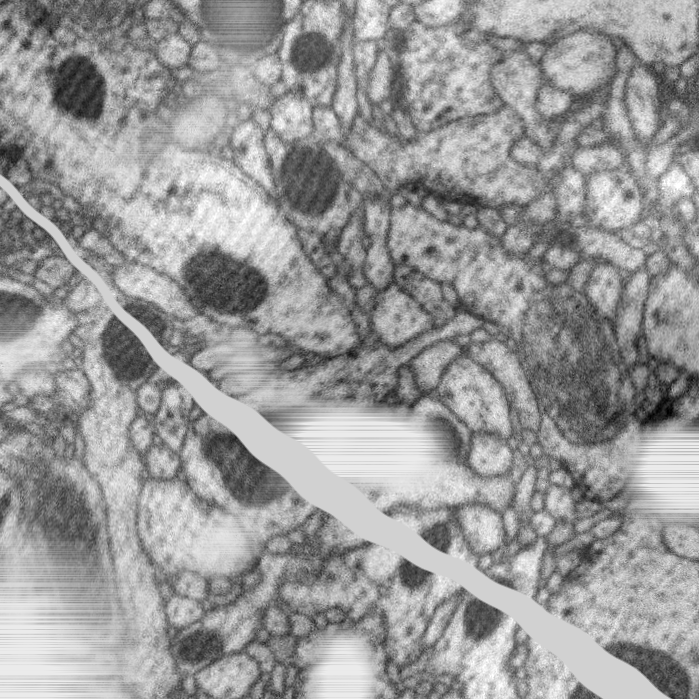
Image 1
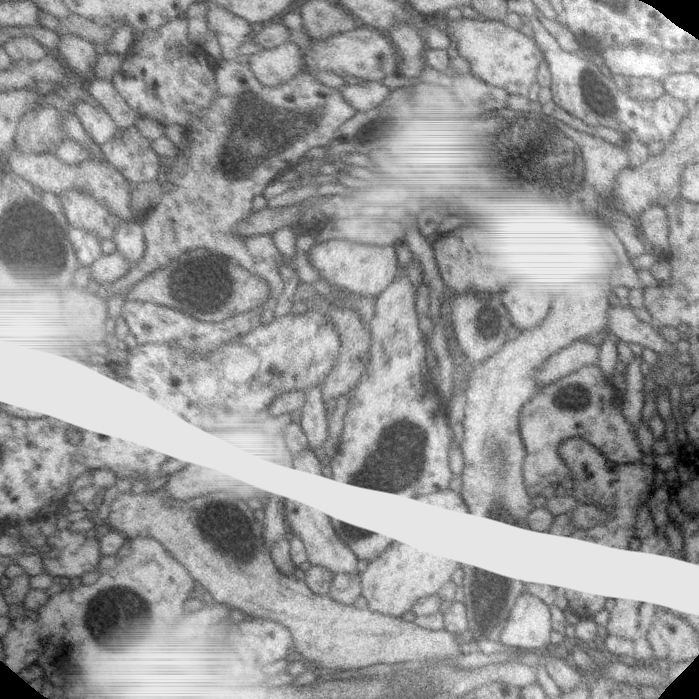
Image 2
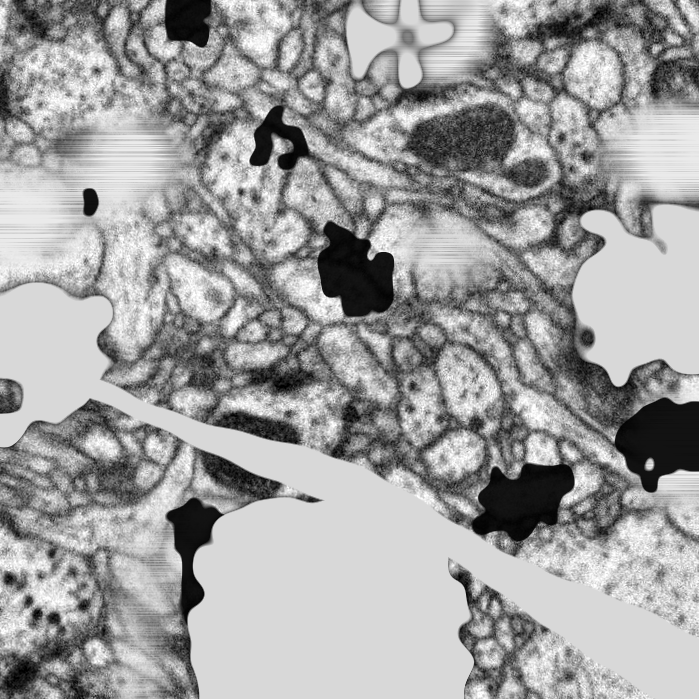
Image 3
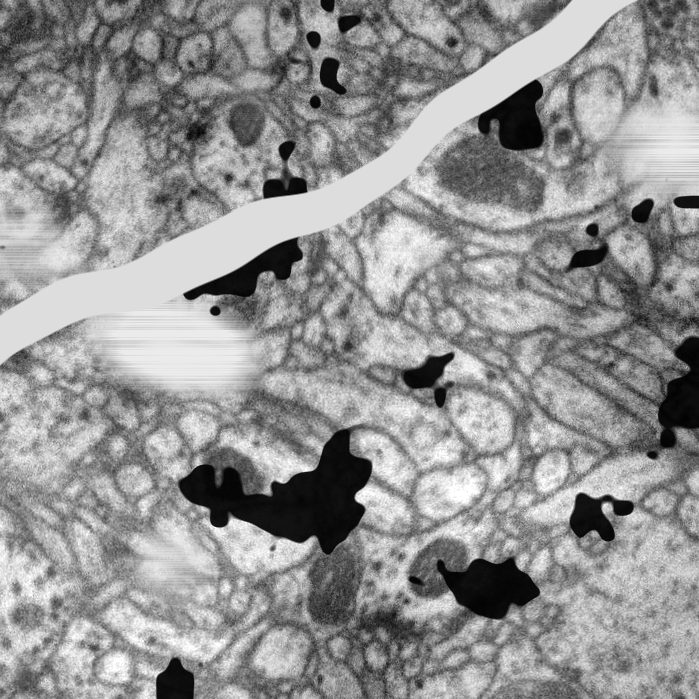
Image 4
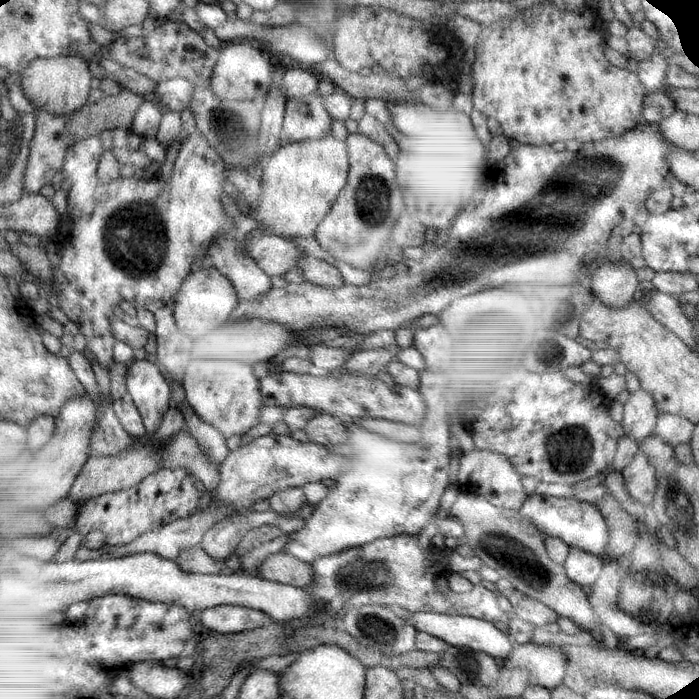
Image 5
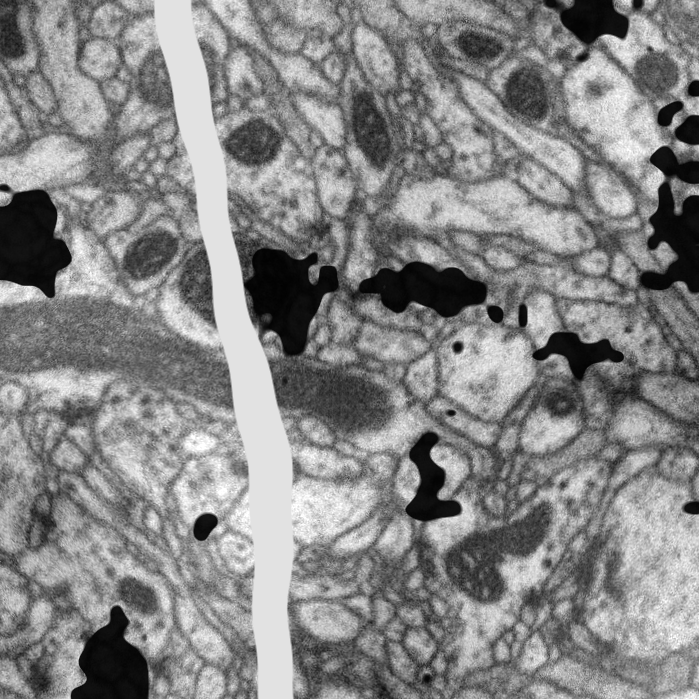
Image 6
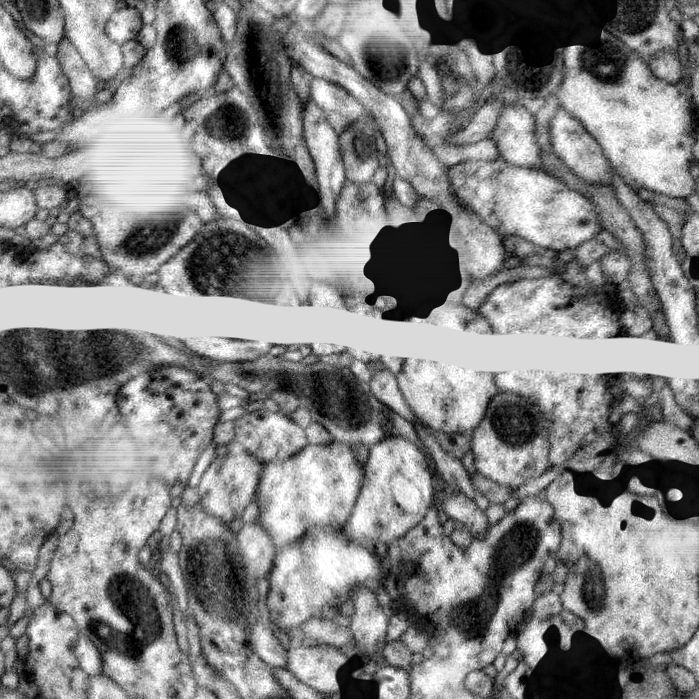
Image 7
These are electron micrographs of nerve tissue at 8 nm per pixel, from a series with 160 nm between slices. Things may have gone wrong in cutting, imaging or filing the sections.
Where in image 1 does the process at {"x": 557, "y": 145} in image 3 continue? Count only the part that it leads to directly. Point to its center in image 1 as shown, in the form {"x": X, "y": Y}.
{"x": 614, "y": 200}

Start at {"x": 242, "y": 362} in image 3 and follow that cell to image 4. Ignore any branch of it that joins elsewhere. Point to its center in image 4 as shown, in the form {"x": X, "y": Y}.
{"x": 350, "y": 399}

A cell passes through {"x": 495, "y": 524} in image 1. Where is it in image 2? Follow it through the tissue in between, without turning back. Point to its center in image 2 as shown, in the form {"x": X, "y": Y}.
{"x": 565, "y": 363}

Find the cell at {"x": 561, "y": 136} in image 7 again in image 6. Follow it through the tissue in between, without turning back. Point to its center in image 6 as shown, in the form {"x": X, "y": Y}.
{"x": 613, "y": 197}

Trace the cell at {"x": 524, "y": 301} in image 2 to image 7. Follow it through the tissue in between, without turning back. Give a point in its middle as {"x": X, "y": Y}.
{"x": 400, "y": 482}

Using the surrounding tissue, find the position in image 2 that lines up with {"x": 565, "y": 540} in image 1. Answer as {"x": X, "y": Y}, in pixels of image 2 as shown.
{"x": 652, "y": 287}

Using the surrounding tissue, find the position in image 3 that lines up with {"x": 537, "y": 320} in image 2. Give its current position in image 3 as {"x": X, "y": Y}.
{"x": 467, "y": 473}

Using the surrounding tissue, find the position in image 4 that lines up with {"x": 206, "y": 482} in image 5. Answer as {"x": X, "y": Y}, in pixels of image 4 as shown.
{"x": 545, "y": 342}

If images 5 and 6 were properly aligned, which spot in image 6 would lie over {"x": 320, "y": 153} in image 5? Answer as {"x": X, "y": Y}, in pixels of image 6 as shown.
{"x": 234, "y": 532}

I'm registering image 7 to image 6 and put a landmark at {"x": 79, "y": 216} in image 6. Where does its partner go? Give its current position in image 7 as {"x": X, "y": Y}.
{"x": 78, "y": 189}

